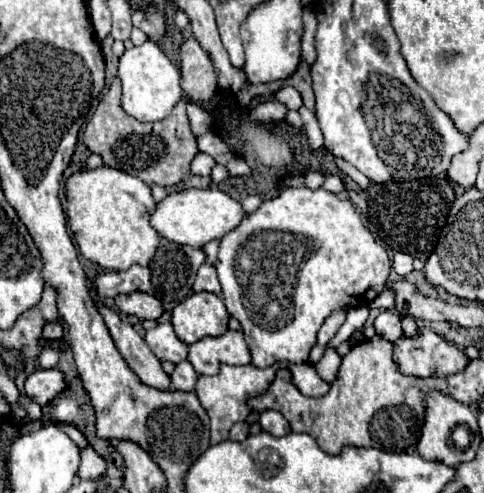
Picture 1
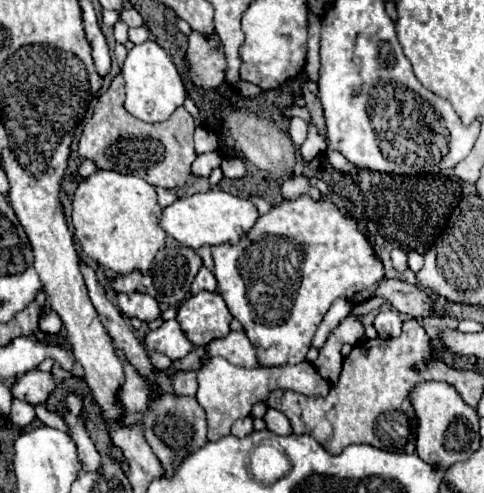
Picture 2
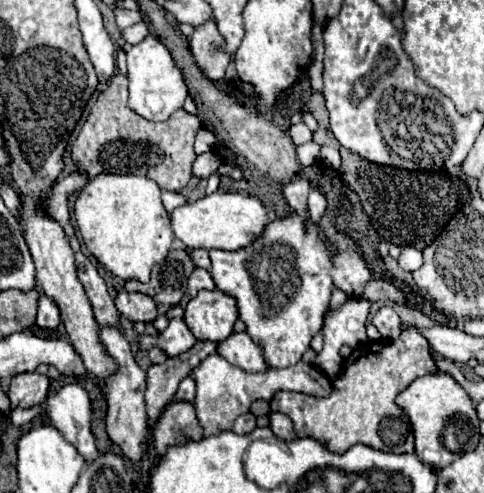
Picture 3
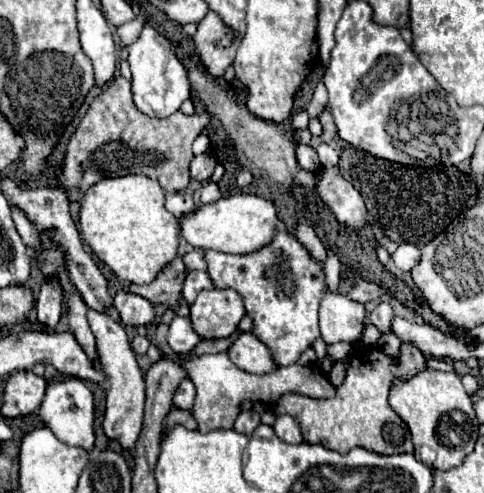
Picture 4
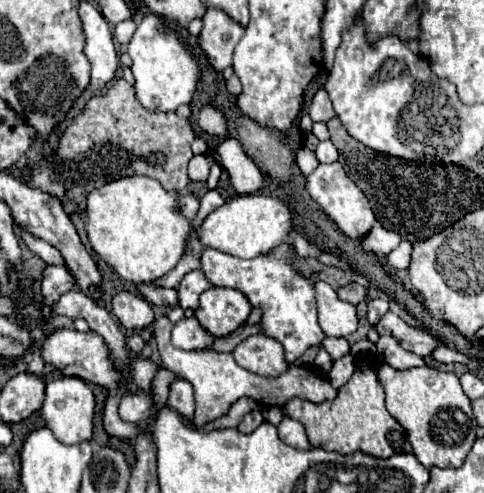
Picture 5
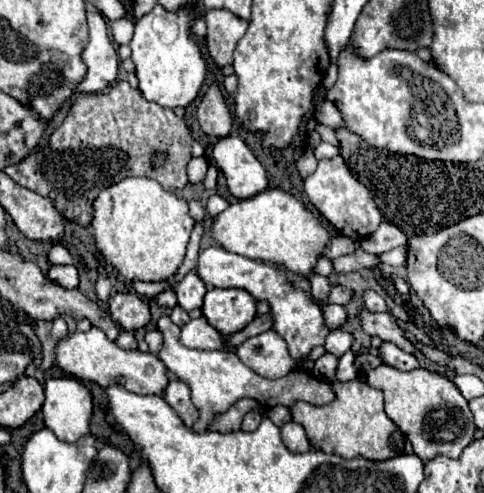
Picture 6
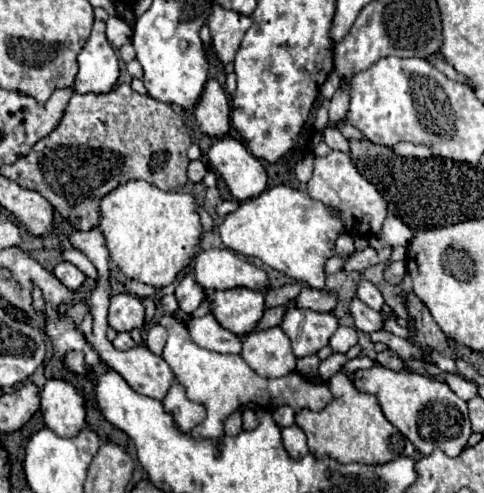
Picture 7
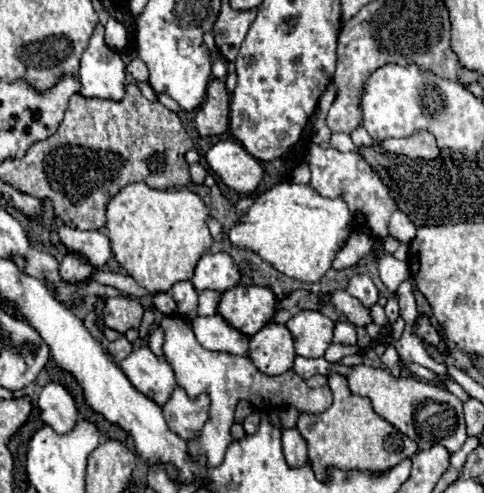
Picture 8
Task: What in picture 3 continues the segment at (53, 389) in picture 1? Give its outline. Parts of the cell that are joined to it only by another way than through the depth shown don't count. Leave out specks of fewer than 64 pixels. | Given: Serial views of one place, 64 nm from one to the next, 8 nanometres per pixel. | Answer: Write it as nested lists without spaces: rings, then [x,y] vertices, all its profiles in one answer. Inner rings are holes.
[[[36,372],[16,374],[8,388],[10,410],[16,406],[32,408],[36,404],[42,404],[48,396],[48,386],[50,386],[50,380],[44,374],[36,374]]]

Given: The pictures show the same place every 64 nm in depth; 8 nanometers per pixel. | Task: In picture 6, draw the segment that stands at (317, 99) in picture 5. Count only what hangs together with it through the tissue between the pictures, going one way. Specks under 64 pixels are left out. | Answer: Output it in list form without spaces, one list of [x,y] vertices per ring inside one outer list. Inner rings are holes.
[[[322,100],[318,104],[318,108],[316,108],[316,120],[322,122],[322,124],[326,124],[326,126],[330,126],[330,128],[334,128],[334,130],[346,126],[344,120],[342,120],[342,116],[340,116],[340,112],[338,112],[338,108],[332,102],[328,102],[328,100]]]

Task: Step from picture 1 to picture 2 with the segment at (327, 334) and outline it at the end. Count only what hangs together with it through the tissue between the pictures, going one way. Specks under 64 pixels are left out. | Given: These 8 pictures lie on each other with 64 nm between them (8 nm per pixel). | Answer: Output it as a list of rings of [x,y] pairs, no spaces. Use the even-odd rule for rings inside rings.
[[[336,298],[336,300],[334,300],[334,304],[332,304],[330,310],[326,312],[320,328],[316,330],[316,336],[314,336],[314,342],[312,342],[314,348],[320,350],[320,348],[324,346],[328,334],[330,334],[330,332],[336,328],[336,324],[338,324],[342,318],[346,318],[346,314],[350,312],[350,306],[352,306],[352,304],[350,304],[348,300],[344,300],[344,298]]]

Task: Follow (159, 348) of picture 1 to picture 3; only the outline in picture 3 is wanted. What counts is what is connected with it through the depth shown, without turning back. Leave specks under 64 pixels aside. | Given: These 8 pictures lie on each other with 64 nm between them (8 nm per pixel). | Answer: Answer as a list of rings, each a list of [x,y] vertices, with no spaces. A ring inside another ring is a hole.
[[[172,318],[168,328],[158,336],[146,336],[146,334],[138,336],[140,350],[150,350],[152,346],[158,346],[160,350],[164,350],[166,356],[178,356],[188,348],[192,348],[194,344],[196,344],[196,338],[192,336],[192,332],[188,330],[182,318]]]

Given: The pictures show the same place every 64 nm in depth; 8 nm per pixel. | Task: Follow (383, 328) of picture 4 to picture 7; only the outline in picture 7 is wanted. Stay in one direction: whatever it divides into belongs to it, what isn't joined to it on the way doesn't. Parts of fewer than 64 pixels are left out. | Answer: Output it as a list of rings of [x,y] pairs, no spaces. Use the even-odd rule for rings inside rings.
[[[360,280],[360,282],[358,282],[358,288],[356,288],[356,296],[358,296],[366,306],[370,306],[370,308],[374,308],[374,310],[382,310],[384,298],[382,298],[382,294],[378,292],[378,288],[376,288],[372,282]]]

